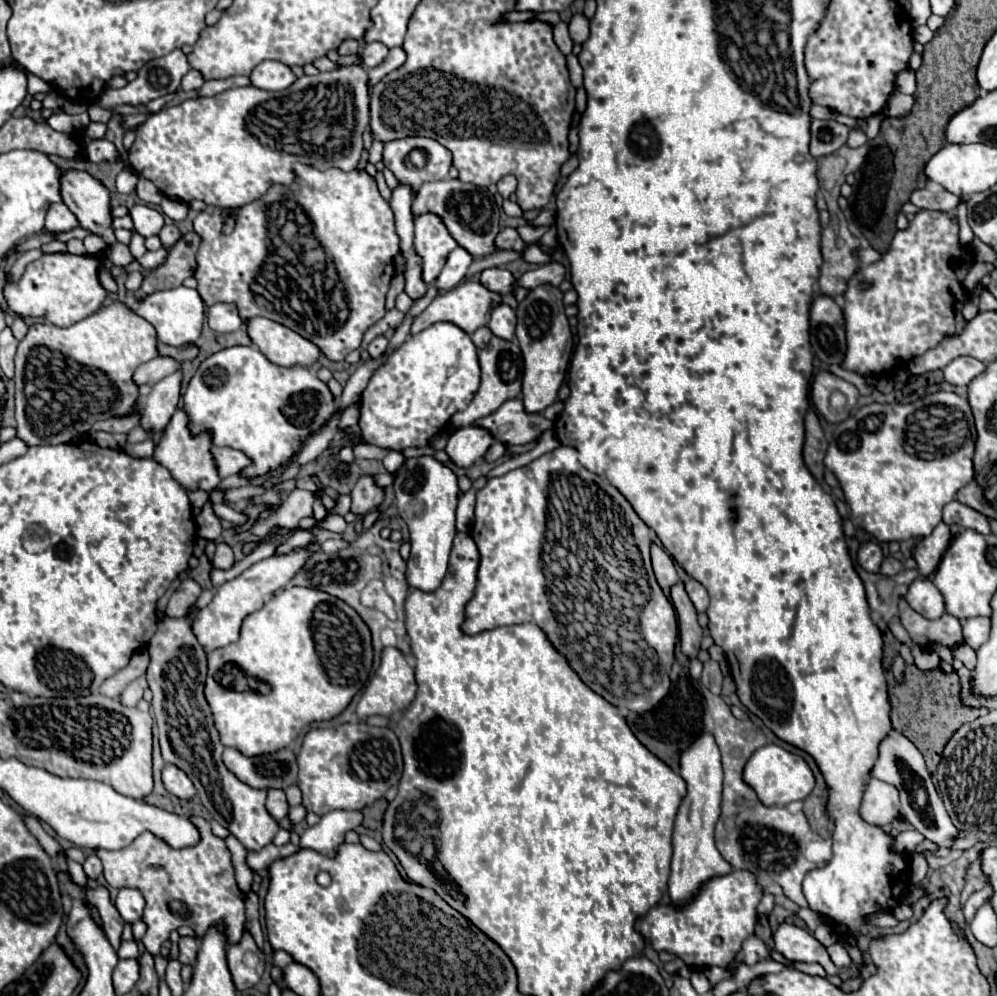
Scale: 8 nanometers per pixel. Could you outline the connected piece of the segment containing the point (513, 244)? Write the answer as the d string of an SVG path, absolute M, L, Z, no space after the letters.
M507 226L507 228L503 228L499 234L497 234L497 252L503 252L503 250L515 250L515 252L519 252L519 250L523 250L523 240L521 240L521 236L517 234L517 230L515 228L511 228L511 226Z

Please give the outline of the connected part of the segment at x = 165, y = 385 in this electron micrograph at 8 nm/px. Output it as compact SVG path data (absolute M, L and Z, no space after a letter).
M181 370L163 378L157 382L151 390L151 394L143 402L143 414L141 428L149 434L165 430L169 424L169 418L177 410L179 404L179 386L181 386Z

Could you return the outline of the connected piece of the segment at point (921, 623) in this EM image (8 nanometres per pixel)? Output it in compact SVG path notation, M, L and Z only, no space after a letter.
M901 598L899 600L899 618L917 646L931 648L935 642L945 644L945 646L955 646L955 644L963 642L959 620L949 614L943 614L939 620L927 620L921 614L917 614L905 602L905 598Z

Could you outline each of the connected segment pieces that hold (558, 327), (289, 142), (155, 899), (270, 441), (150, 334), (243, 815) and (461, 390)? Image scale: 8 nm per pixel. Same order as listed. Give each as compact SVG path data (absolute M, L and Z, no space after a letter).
M539 286L529 292L529 296L517 308L517 340L523 352L525 374L522 378L521 394L525 412L541 414L547 406L557 400L559 386L567 374L569 358L573 352L573 338L569 322L561 302L563 294L555 286Z
M359 64L337 66L335 70L321 72L317 76L301 76L289 88L279 90L279 92L267 92L267 90L249 86L249 88L225 90L211 98L189 98L189 100L183 100L181 104L167 106L167 108L155 112L153 116L149 116L143 124L139 124L135 142L129 148L129 162L139 176L151 180L159 190L165 190L165 196L169 196L169 198L177 198L185 204L189 204L191 200L203 200L209 206L239 210L241 206L261 198L261 194L265 194L265 190L269 190L269 186L293 182L293 162L305 162L307 166L317 166L317 170L329 170L329 168L355 170L359 164L361 152L363 152L363 132L367 130L367 124L369 124L369 76L367 76L367 70Z
M191 818L201 832L201 842L193 848L173 850L153 834L145 832L133 840L127 848L109 852L95 852L103 862L105 880L113 888L137 888L147 906L143 914L143 922L147 924L147 934L143 936L143 944L149 954L155 956L155 968L159 978L163 980L167 960L159 960L159 948L165 940L169 940L171 932L189 926L195 930L197 938L205 936L209 926L221 922L225 926L225 938L229 938L229 946L241 940L245 932L245 896L239 890L231 866L231 854L227 844L211 832L211 826L203 818Z
M233 346L225 348L201 362L195 376L191 378L185 392L185 406L191 418L191 430L203 428L213 430L213 446L229 446L245 452L253 464L245 468L243 476L259 476L285 464L293 452L299 450L301 442L319 426L323 426L335 412L333 396L325 382L321 382L309 368L291 366L283 368L265 358L255 346Z
M111 302L69 328L33 324L15 356L17 438L27 446L87 440L87 422L141 410L133 370L157 354L155 328L121 302Z
M187 614L185 618L167 618L163 616L159 620L159 628L155 632L155 636L149 640L147 650L151 654L151 664L147 668L147 682L149 688L153 692L153 718L159 730L159 742L161 742L161 754L163 760L169 764L175 764L179 770L183 770L191 782L197 788L197 796L201 798L203 806L211 812L211 816L225 828L231 830L231 834L235 838L241 840L241 844L247 850L261 850L265 844L269 844L273 840L273 836L277 834L279 826L277 822L269 816L269 812L265 810L265 798L267 792L265 790L255 790L247 784L243 784L231 770L227 770L227 766L223 764L223 744L219 740L215 722L213 722L213 714L209 710L209 702L205 698L205 674L207 674L207 652L205 648L197 642L197 636L191 630L193 624L193 614Z
M439 322L405 340L383 366L379 366L359 402L359 428L367 444L385 450L429 446L429 438L443 432L449 418L465 410L477 394L481 370L477 348L459 326Z

